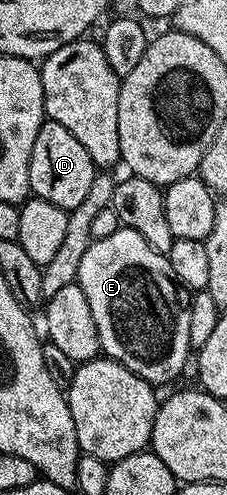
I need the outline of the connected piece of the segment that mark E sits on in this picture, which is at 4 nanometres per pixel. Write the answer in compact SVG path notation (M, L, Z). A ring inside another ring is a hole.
M120 226L117 231L110 233L110 237L93 239L82 257L82 265L78 265L76 282L80 284L82 293L86 293L94 325L98 325L100 349L107 358L126 365L130 373L153 385L178 378L180 370L187 363L189 366L194 351L190 345L192 295L187 287L181 287L176 282L168 256L150 249L150 245L146 245L146 240L134 233L134 229Z

